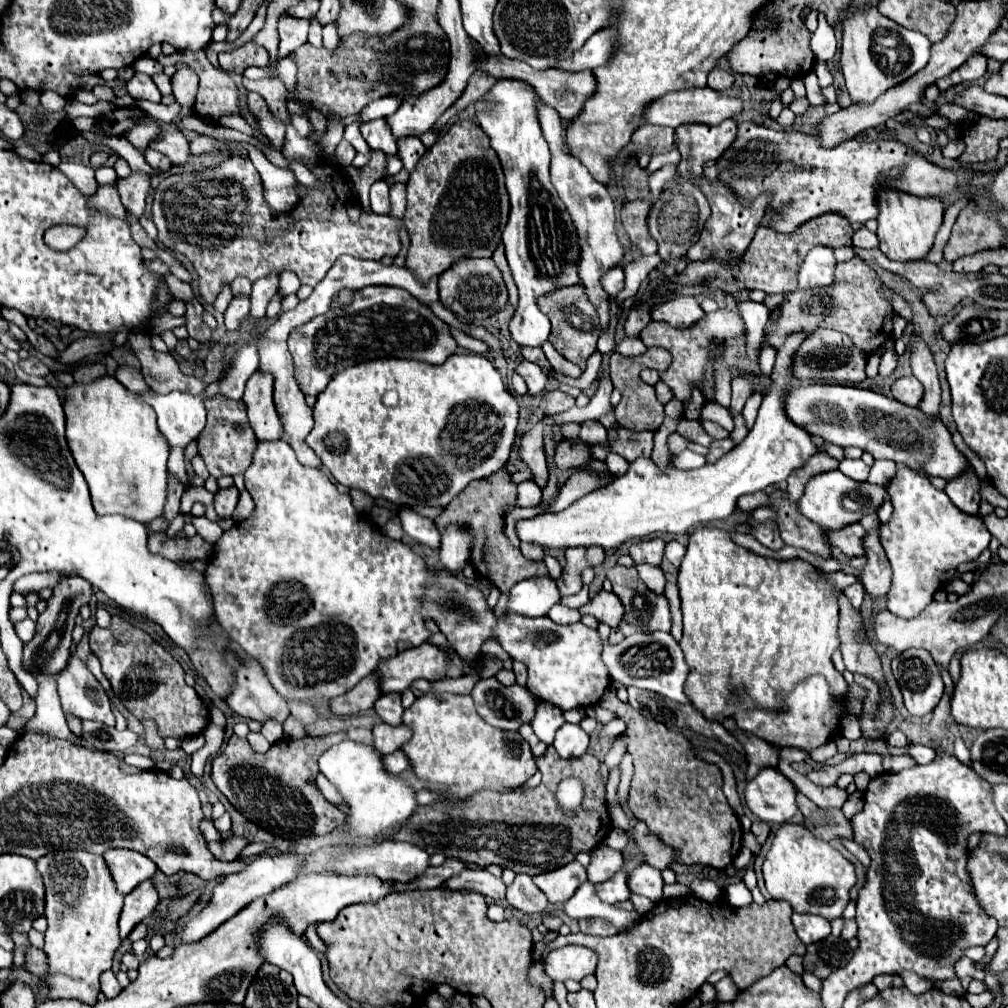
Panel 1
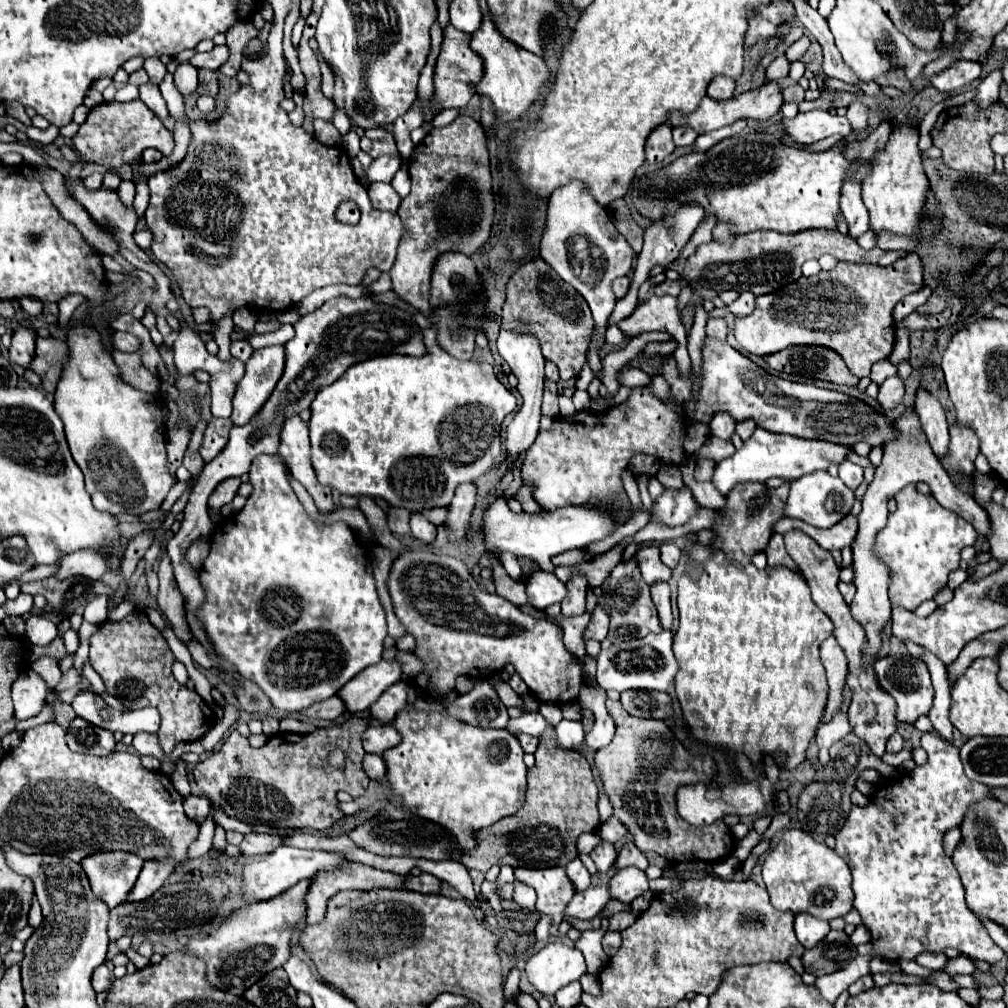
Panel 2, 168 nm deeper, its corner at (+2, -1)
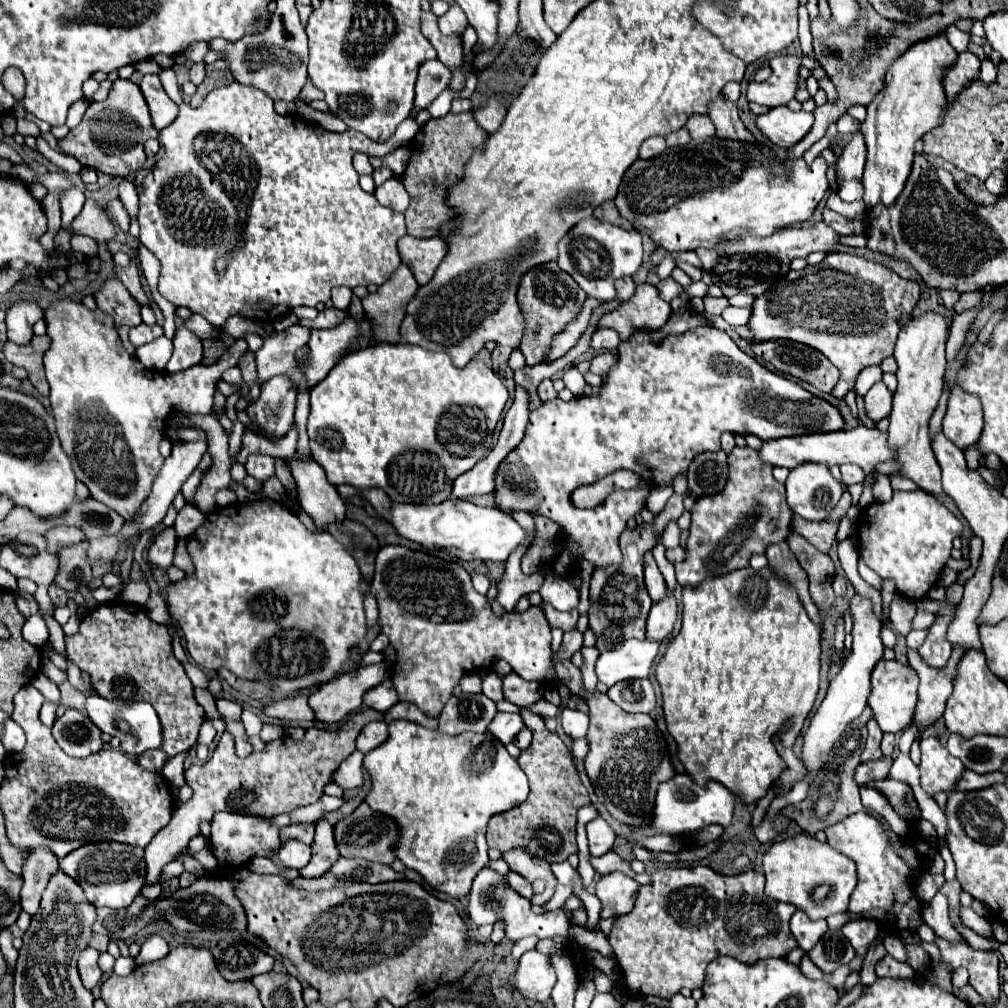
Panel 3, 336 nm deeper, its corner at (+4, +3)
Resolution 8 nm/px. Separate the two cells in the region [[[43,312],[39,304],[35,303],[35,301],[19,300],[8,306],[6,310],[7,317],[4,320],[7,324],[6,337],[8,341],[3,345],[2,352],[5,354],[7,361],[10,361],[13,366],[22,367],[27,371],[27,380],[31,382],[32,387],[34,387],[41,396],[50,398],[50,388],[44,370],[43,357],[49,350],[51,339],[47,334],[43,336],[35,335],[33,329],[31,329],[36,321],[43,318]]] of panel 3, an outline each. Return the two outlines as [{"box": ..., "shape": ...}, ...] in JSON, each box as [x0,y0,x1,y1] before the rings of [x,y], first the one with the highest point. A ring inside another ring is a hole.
[{"box":[4,301,43,345],"shape":[[[17,301],[8,306],[7,317],[4,320],[7,324],[6,337],[12,343],[25,345],[33,337],[33,327],[36,321],[43,318],[43,312],[35,301]]]},{"box":[2,334,51,398],"shape":[[[33,334],[29,343],[25,345],[6,341],[2,348],[7,361],[10,361],[13,366],[25,369],[27,380],[45,398],[50,398],[50,388],[44,370],[43,357],[49,350],[50,344],[51,339],[47,334],[43,336]]]}]

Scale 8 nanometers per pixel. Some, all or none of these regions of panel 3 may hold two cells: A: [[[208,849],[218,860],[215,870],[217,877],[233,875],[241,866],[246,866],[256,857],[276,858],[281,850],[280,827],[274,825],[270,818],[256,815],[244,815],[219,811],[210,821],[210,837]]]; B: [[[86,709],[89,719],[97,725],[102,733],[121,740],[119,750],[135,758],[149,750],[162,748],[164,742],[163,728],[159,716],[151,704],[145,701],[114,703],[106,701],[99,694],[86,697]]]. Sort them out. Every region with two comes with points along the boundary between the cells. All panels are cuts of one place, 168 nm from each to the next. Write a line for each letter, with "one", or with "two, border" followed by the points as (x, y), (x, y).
A: one
B: one

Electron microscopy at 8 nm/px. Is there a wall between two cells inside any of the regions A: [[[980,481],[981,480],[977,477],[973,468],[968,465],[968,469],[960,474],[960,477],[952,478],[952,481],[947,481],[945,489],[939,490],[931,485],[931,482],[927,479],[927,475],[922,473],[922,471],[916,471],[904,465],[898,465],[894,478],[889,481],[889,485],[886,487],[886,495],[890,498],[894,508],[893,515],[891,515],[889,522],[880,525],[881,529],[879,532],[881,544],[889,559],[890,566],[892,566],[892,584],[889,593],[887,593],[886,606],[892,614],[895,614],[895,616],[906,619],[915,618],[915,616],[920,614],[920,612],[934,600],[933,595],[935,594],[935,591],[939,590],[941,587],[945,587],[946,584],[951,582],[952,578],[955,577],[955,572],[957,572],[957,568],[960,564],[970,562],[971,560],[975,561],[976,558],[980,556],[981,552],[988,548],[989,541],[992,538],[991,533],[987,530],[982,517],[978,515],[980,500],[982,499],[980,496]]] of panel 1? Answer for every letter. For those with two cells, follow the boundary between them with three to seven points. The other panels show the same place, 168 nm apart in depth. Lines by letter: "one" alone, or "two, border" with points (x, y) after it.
A: two, border (944, 490), (944, 493), (957, 508), (966, 513), (977, 515)

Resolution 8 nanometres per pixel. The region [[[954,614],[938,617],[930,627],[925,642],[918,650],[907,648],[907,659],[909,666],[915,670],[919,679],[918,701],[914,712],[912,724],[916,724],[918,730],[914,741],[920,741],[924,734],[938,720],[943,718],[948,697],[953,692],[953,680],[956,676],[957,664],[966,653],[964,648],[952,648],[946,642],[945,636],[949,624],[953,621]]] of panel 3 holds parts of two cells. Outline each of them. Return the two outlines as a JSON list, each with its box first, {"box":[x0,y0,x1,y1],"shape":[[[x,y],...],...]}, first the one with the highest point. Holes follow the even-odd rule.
[{"box":[919,614,954,670],"shape":[[[954,614],[938,617],[930,627],[925,642],[919,646],[921,659],[934,670],[945,670],[952,654],[952,646],[945,636]]]},{"box":[907,648,964,741],"shape":[[[907,648],[908,664],[915,670],[919,679],[918,701],[912,721],[918,728],[914,741],[920,741],[921,735],[943,718],[947,699],[953,692],[957,664],[964,653],[964,648],[952,648],[945,670],[934,670],[924,663],[918,650]]]}]

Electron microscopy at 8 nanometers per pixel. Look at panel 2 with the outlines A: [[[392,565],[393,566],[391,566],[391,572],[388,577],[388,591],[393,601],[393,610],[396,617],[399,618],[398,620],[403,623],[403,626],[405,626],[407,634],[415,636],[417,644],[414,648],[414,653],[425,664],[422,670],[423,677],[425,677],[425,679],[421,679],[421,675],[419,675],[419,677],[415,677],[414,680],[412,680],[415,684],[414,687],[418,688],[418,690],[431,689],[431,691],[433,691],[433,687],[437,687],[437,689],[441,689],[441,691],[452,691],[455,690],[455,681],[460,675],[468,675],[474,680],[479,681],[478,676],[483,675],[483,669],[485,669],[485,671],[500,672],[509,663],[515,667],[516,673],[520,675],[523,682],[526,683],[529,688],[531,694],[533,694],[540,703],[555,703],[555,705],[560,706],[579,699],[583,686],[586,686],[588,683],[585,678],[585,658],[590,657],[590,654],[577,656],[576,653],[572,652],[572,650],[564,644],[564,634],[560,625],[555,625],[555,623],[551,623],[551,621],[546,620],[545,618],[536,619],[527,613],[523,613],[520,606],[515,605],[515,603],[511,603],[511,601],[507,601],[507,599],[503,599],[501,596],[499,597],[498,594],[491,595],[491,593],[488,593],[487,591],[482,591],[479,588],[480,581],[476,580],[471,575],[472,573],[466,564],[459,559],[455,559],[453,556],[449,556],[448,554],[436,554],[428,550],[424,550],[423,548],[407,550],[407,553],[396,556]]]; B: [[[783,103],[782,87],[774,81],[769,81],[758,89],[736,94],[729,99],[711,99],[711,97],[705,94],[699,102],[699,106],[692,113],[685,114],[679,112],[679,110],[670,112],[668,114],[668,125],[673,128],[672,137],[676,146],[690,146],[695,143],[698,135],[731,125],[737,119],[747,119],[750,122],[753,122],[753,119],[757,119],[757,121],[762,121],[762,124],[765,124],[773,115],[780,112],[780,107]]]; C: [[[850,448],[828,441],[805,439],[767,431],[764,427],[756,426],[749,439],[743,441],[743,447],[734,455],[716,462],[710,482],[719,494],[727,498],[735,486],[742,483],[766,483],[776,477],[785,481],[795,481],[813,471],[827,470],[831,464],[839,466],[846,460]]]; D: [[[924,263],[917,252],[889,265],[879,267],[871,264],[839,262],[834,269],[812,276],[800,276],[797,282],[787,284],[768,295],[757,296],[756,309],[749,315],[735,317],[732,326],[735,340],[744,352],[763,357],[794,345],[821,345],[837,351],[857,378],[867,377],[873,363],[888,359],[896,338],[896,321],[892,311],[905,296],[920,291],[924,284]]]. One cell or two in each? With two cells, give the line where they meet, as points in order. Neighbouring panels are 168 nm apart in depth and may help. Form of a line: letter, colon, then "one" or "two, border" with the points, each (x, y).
A: one
B: two, border (673, 128), (677, 125), (687, 124), (698, 134)
C: one
D: one

